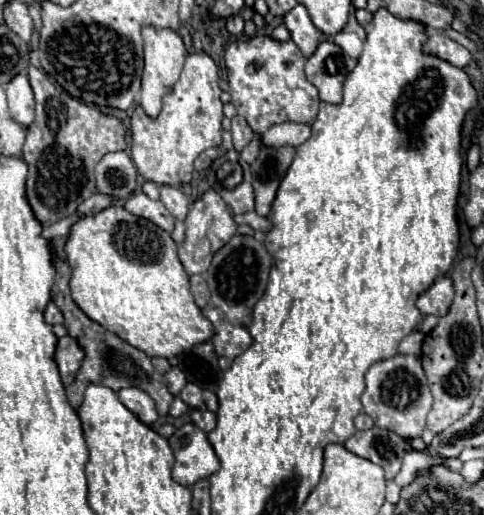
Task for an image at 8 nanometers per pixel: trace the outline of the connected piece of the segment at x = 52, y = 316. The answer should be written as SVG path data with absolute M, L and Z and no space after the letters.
M48 303L46 311L44 311L44 319L46 319L46 323L50 323L50 325L58 325L58 323L64 323L64 317L62 317L60 309L58 309L54 303Z

